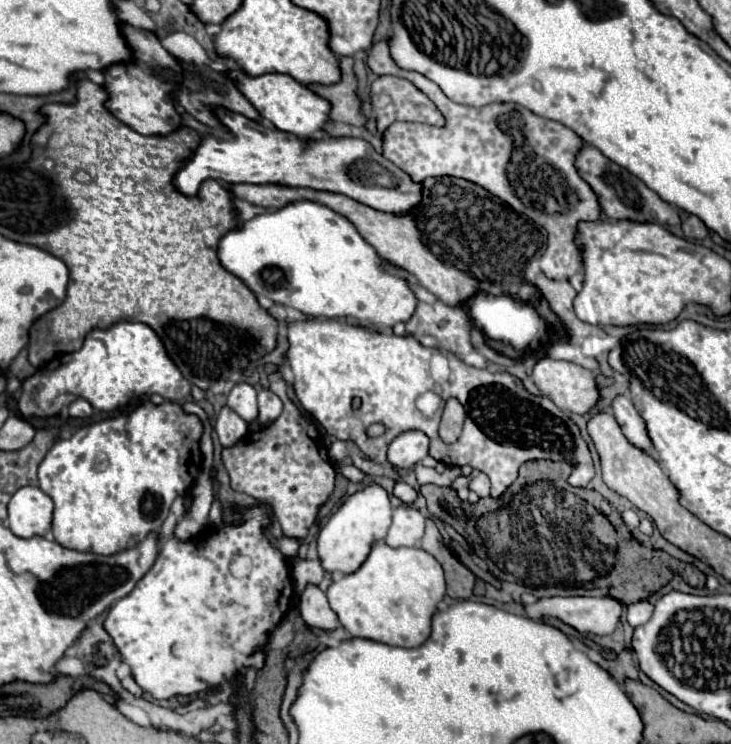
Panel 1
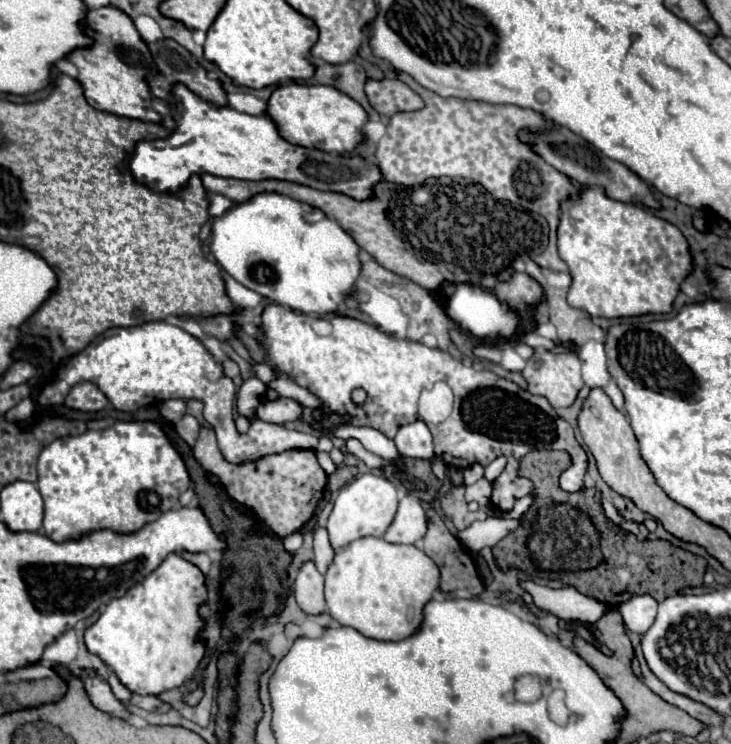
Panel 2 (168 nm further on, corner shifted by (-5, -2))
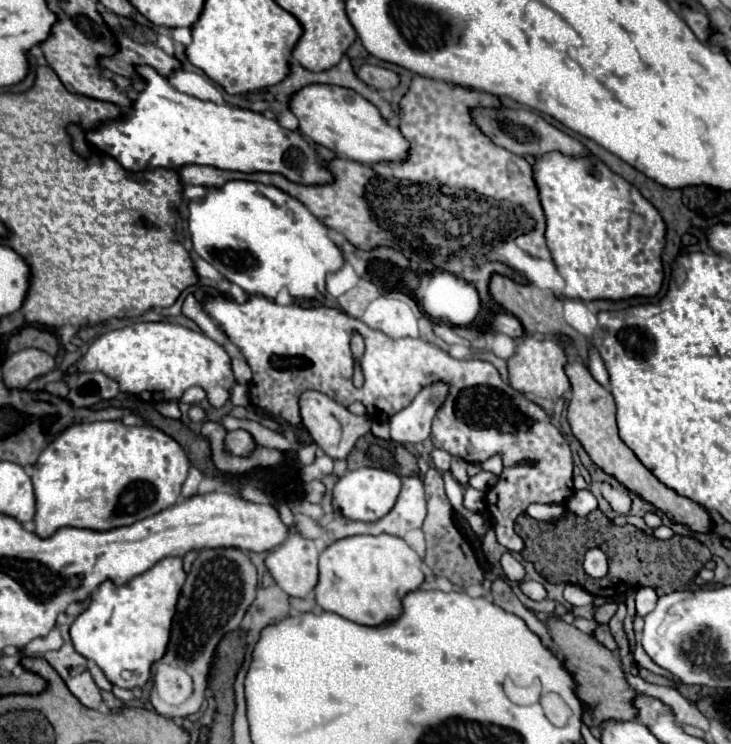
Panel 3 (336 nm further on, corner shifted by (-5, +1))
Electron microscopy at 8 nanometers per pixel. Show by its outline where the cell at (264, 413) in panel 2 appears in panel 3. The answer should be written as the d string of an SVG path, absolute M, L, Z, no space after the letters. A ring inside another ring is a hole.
M306 390L302 396L300 396L300 414L302 414L302 420L304 420L304 426L306 430L310 432L312 440L318 444L318 448L324 450L324 454L328 454L332 460L344 460L354 442L364 436L364 432L370 430L372 422L368 416L356 416L352 412L348 412L348 408L340 406L338 402L334 402L332 398L328 398L326 394L322 392L314 392L314 390Z

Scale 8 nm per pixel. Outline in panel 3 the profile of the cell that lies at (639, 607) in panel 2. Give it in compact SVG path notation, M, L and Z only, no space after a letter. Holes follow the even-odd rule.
M648 586L640 588L638 594L636 594L636 614L646 616L648 612L654 610L656 602L658 602L658 596L656 596L656 592L652 588L648 588Z

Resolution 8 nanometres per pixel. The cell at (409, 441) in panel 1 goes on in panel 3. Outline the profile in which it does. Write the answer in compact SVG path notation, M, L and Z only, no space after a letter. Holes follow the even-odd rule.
M432 382L424 386L416 398L390 418L390 438L398 444L424 442L430 436L430 426L448 396L446 382Z

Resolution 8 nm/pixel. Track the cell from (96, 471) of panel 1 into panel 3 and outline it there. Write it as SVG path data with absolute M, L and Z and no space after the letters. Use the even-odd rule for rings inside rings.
M86 422L62 432L38 456L32 472L32 486L36 496L34 534L40 538L52 536L58 528L86 528L86 530L112 530L130 526L138 520L154 516L178 502L182 482L188 476L188 458L182 446L158 428L124 426L116 422Z

